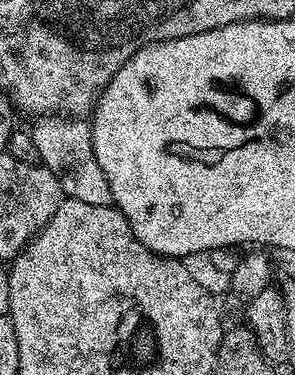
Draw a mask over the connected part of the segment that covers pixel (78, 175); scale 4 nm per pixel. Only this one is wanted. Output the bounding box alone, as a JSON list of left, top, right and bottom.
[32,116,114,206]

